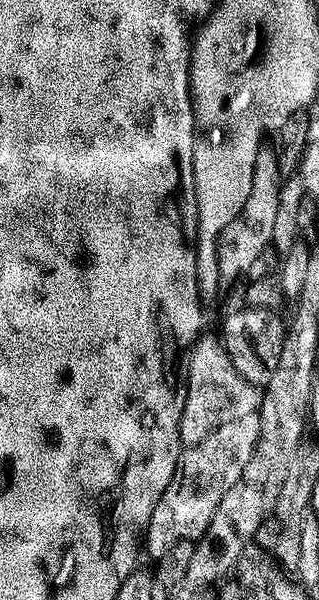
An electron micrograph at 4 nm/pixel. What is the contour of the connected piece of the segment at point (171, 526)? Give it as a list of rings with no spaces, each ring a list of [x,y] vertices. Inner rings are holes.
[[[259,413],[238,416],[238,420],[222,424],[222,428],[210,432],[210,436],[181,453],[174,476],[170,484],[166,484],[166,492],[162,492],[158,504],[154,504],[154,512],[142,534],[142,546],[145,551],[148,549],[149,559],[161,558],[174,544],[195,543],[204,535],[214,516],[214,508],[222,504],[222,496],[226,496],[226,492],[238,484],[242,468],[250,464],[254,444],[258,444],[259,431]]]

